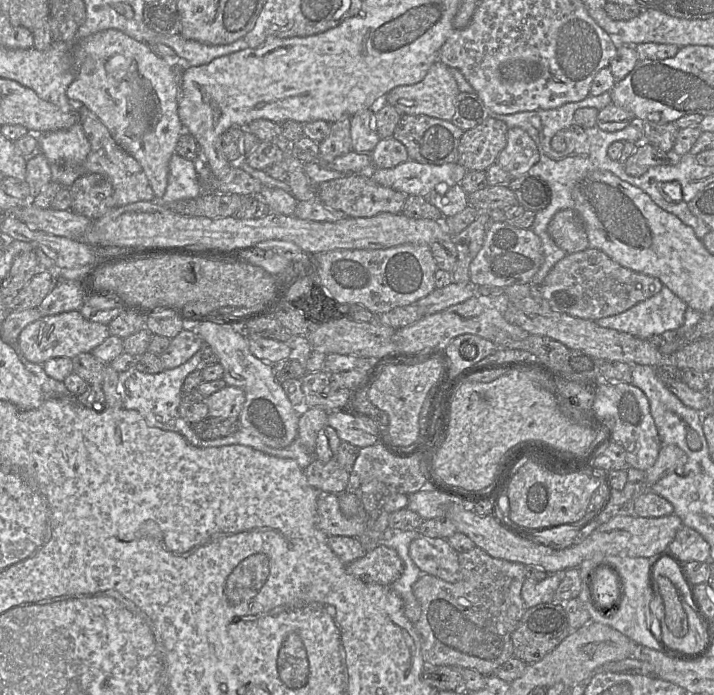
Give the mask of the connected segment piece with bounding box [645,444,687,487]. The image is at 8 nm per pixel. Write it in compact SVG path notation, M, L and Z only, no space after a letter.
M676 445L662 446L655 464L646 471L645 485L653 486L657 481L671 473L683 475L687 456Z

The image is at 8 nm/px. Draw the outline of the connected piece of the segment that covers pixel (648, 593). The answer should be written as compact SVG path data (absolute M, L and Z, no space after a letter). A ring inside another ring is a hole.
M594 554L591 559L586 559L578 567L582 579L582 589L578 598L589 612L592 621L608 625L616 629L639 646L644 646L662 653L667 653L666 646L660 641L658 642L649 630L649 626L652 622L650 602L653 597L653 589L651 587L651 571L653 564L654 560L644 557L620 557L615 555ZM600 562L612 563L620 573L624 583L624 596L620 603L619 609L611 616L605 616L598 612L590 602L587 594L589 572L596 564Z

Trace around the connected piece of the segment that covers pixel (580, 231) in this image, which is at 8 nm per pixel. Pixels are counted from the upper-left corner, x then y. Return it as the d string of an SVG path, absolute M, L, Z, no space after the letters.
M575 209L558 211L547 227L555 244L567 254L589 248L589 240L583 223Z

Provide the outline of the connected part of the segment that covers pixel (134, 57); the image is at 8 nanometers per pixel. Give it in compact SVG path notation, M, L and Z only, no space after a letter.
M108 29L80 40L73 48L76 78L66 94L76 106L83 104L106 126L114 141L143 168L156 199L165 194L169 162L179 137L185 131L178 115L179 83L174 69L151 48L116 29Z

